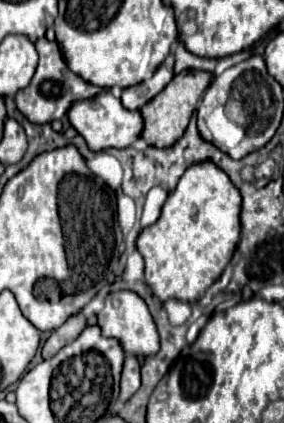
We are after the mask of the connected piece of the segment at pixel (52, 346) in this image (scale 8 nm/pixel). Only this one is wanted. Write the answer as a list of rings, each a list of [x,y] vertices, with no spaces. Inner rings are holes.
[[[82,313],[72,315],[62,327],[58,327],[58,329],[46,339],[46,343],[44,343],[44,347],[42,347],[42,357],[44,357],[44,359],[54,357],[64,345],[72,343],[72,341],[84,331],[84,327],[86,327],[86,317],[84,317]]]

